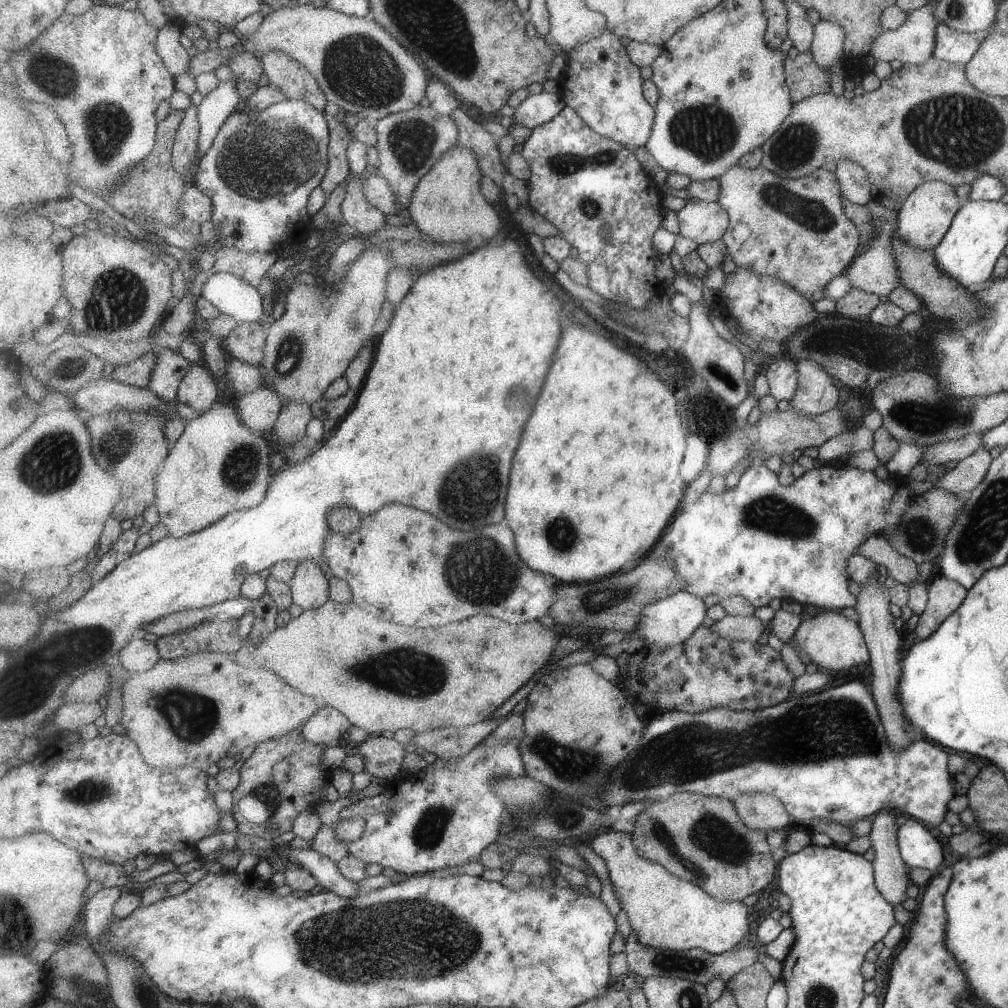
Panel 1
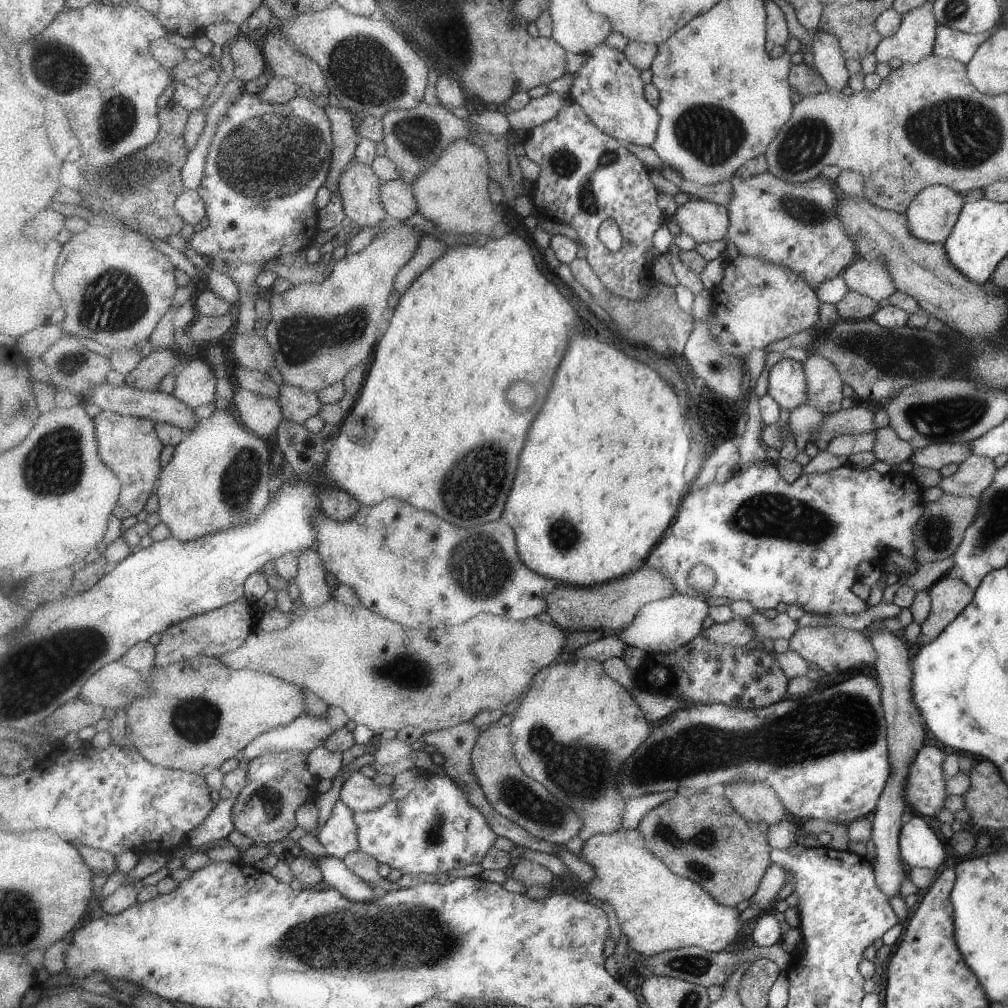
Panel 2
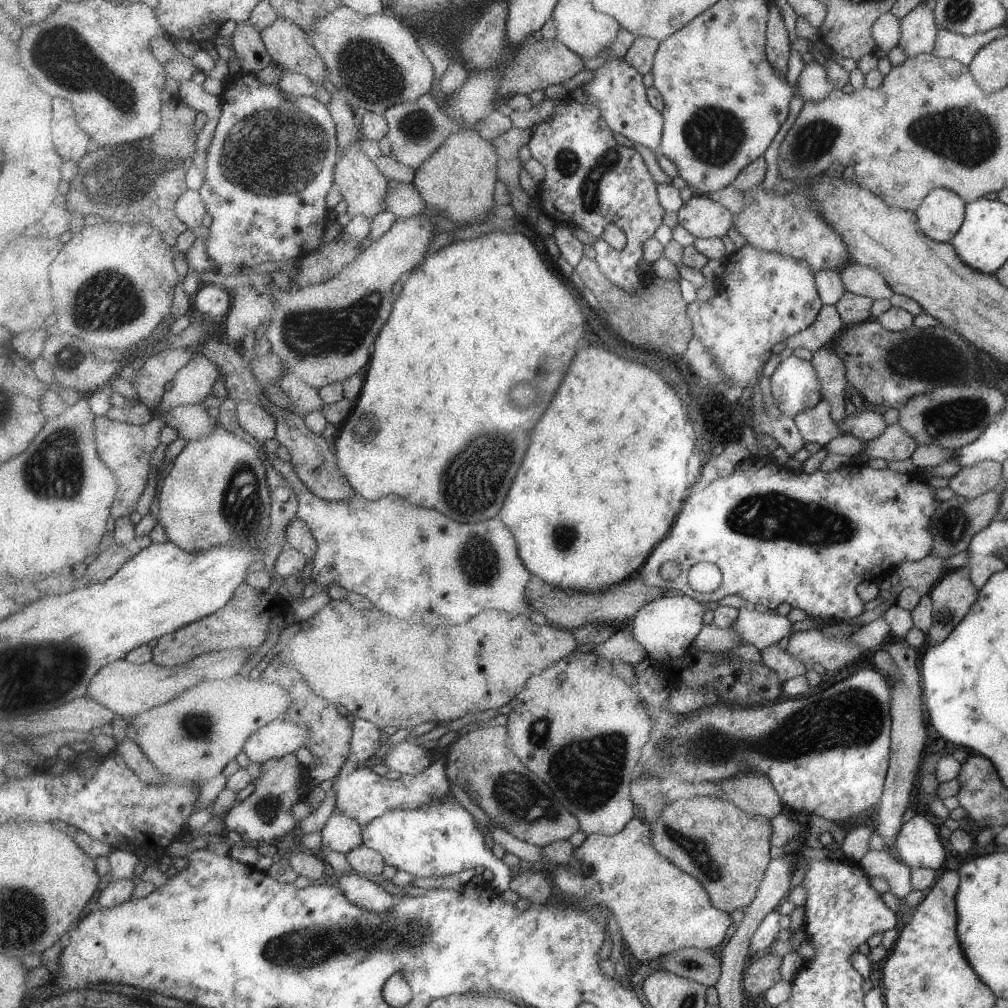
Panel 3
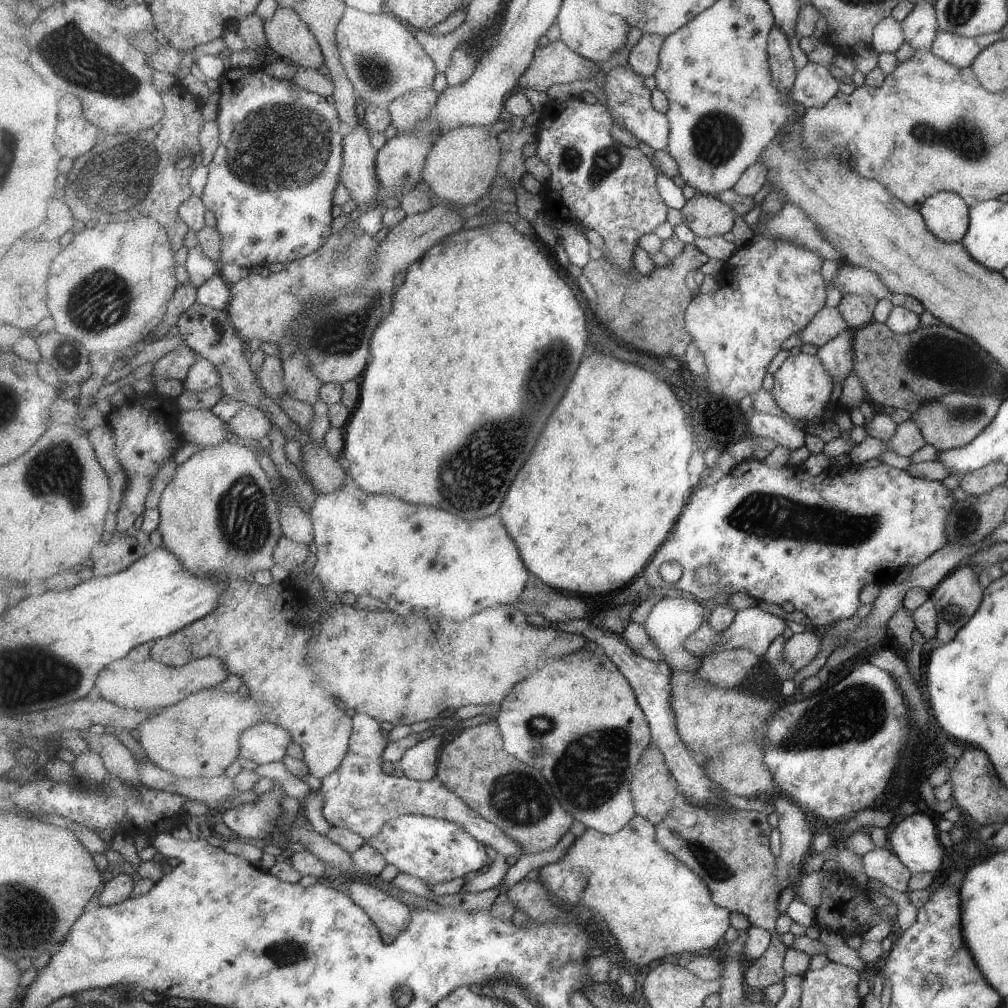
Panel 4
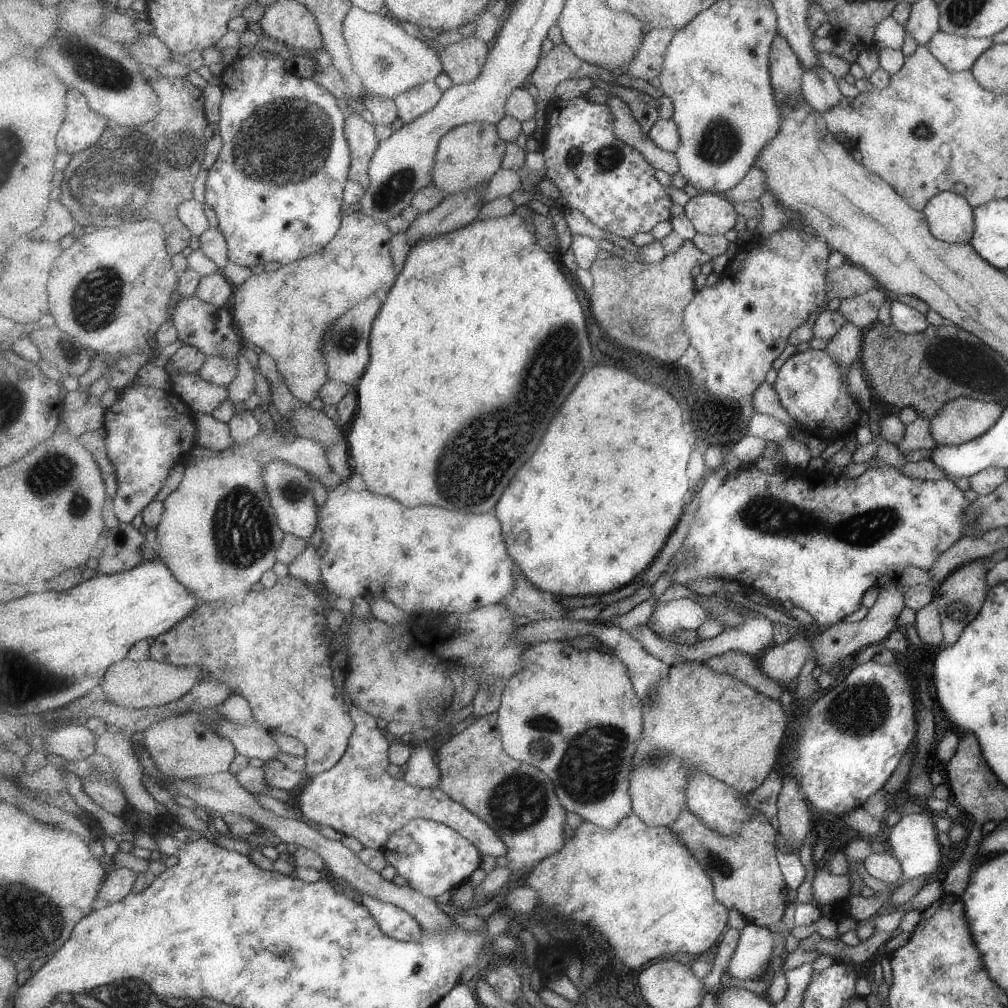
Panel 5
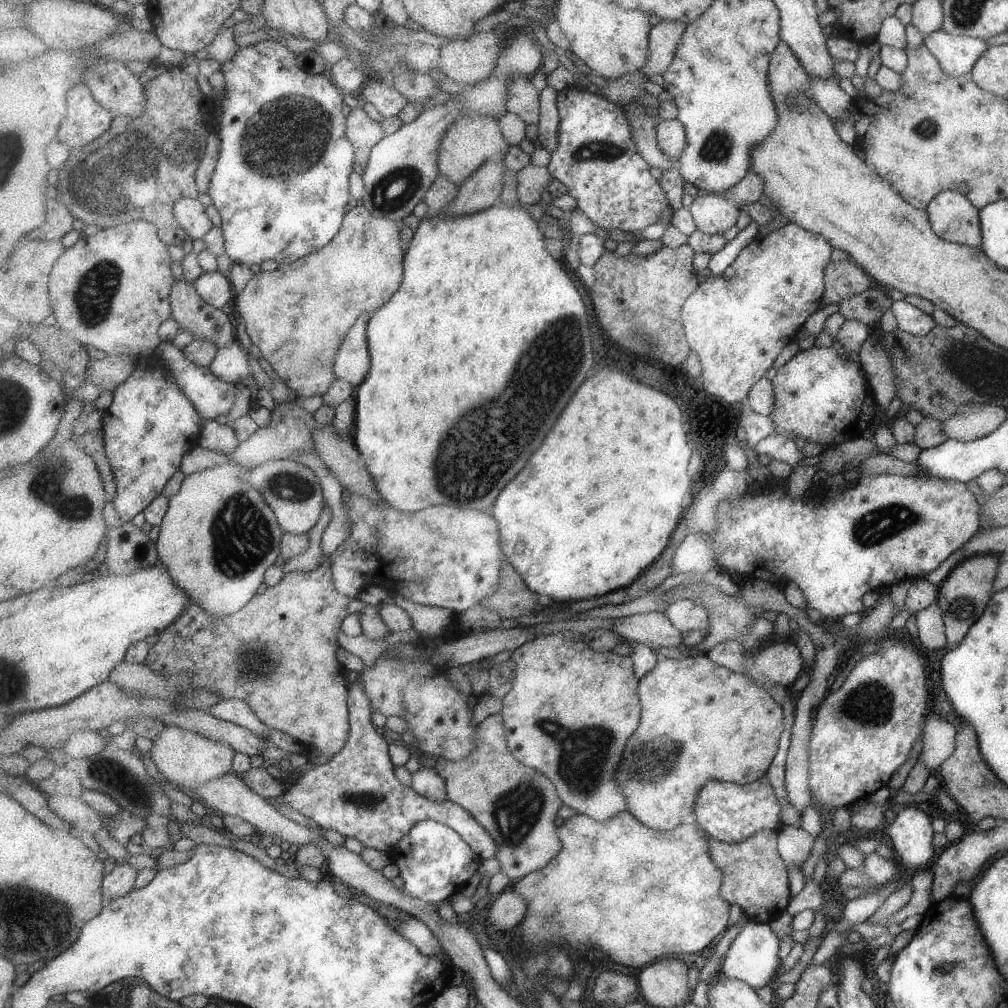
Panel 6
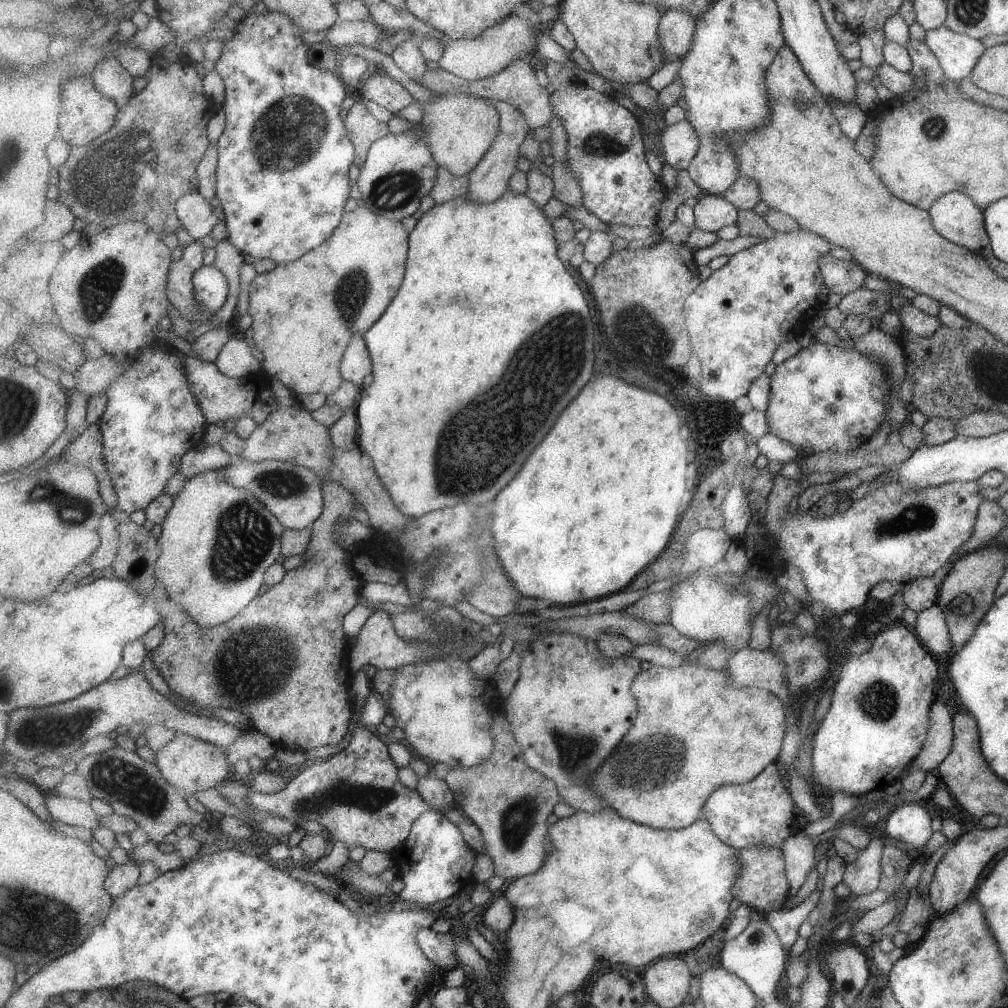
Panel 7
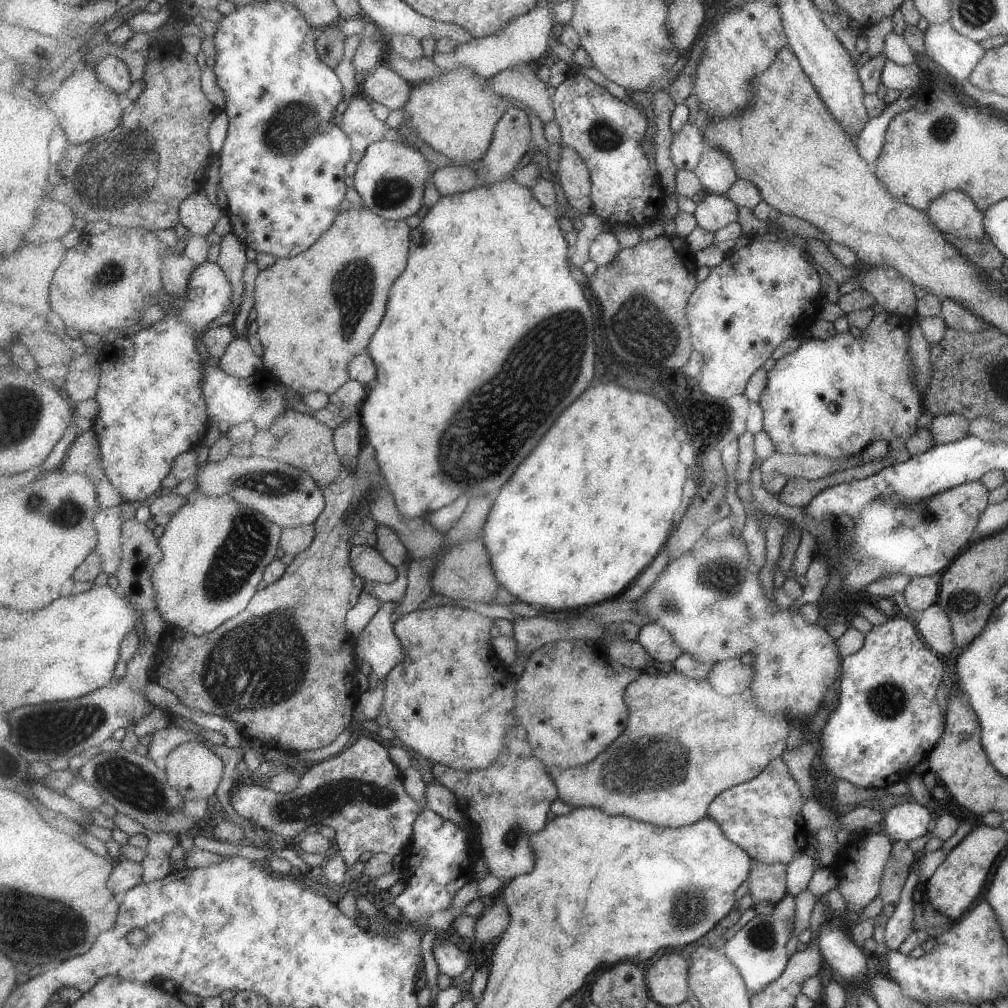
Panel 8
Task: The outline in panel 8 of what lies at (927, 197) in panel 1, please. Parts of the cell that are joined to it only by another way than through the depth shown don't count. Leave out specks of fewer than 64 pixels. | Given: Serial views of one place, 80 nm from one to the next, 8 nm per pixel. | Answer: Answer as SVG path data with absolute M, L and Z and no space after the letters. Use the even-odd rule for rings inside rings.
M945 191L936 196L925 213L941 232L959 239L985 237L985 222L970 196L961 191Z

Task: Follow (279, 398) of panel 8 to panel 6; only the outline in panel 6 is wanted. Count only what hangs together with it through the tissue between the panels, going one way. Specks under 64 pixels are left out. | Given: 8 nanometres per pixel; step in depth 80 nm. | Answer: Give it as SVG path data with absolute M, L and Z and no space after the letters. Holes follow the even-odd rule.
M162 342L154 354L174 374L178 385L186 392L186 395L194 402L204 420L215 420L221 414L229 414L229 410L235 404L237 386L235 383L224 381L218 377L209 367L195 364L183 349L177 348L171 342Z

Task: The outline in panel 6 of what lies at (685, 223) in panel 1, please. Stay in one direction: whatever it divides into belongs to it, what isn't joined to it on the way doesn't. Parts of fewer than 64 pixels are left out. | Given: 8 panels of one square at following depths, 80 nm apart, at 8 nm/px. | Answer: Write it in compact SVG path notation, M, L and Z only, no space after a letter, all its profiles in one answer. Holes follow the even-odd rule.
M701 193L689 206L703 232L717 234L736 226L741 209L723 194Z

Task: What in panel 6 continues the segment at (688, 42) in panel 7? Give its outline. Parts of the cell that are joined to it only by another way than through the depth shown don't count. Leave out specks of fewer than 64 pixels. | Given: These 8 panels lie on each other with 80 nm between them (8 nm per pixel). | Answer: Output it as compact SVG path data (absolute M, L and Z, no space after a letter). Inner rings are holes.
M669 19L654 25L650 32L650 56L641 71L648 77L657 73L663 75L676 57L687 27L687 23Z

